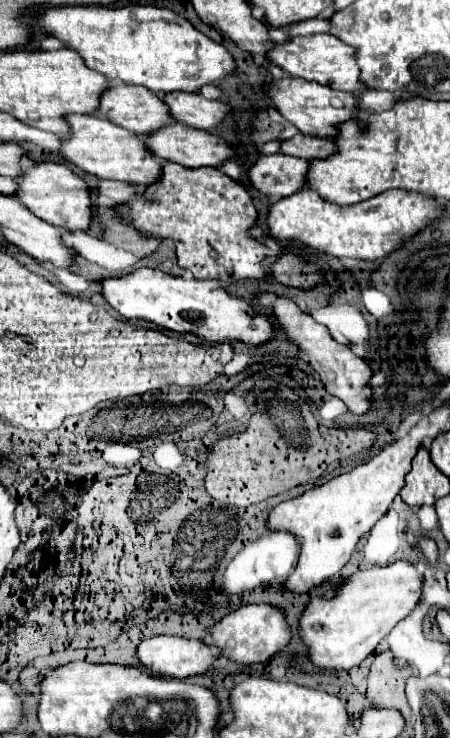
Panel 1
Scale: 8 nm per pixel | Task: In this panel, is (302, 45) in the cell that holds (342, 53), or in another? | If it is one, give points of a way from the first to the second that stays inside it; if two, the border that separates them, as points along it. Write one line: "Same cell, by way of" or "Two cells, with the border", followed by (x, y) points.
Same cell, by way of (322, 51)

